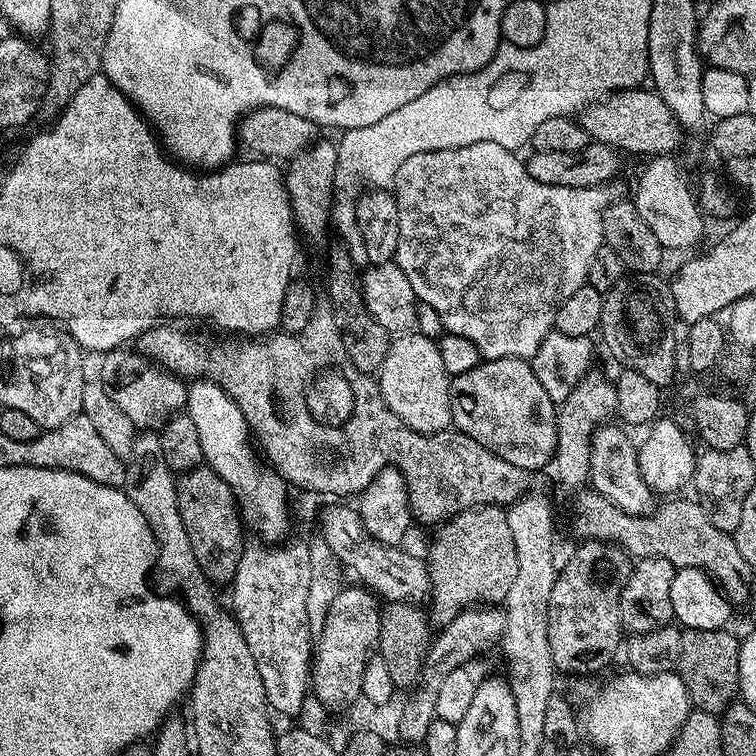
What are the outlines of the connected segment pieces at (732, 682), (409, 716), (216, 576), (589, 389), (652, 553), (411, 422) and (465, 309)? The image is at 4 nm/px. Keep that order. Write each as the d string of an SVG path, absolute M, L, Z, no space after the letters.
M729 629L687 630L681 633L676 673L686 686L688 699L700 712L721 715L739 693L738 654L740 640Z
M477 606L467 608L464 612L459 612L449 624L443 625L440 637L431 641L428 656L424 660L424 670L420 678L420 683L411 689L408 701L404 704L404 709L400 712L400 721L396 724L396 732L399 739L405 744L423 745L426 738L426 729L430 722L437 720L434 710L434 698L438 698L438 690L442 683L442 678L450 674L450 670L458 670L471 665L472 659L501 643L506 630L506 614L500 606Z
M201 466L191 468L176 481L178 494L178 514L182 514L182 522L186 526L186 534L190 534L190 546L194 546L194 558L202 570L202 574L213 585L227 585L238 570L238 562L242 558L246 541L240 533L242 512L232 487L214 471L213 468Z
M589 374L559 405L556 414L558 442L552 456L550 473L564 488L580 488L590 480L590 454L592 453L592 435L601 424L605 423L616 410L616 385L604 376Z
M587 495L581 498L580 513L576 516L576 528L581 537L615 544L632 558L666 558L666 562L677 569L692 567L704 571L732 602L744 602L753 595L754 569L748 565L746 558L742 558L742 554L738 554L735 539L718 530L718 526L710 522L704 505L695 499L669 499L669 504L661 503L652 515L643 517L626 514L601 496Z
M418 331L397 335L389 343L388 353L378 371L380 393L386 406L410 430L422 434L446 432L453 427L450 410L450 377L442 366L439 343Z
M474 142L470 146L458 146L446 150L434 150L414 154L414 158L406 158L402 166L398 166L394 195L398 206L398 250L395 264L410 278L410 286L414 286L414 294L419 303L434 306L438 310L438 318L442 318L444 332L462 334L462 338L470 338L474 346L478 346L481 357L486 360L498 358L518 358L528 360L542 344L548 332L553 331L556 322L556 311L574 290L586 283L590 270L590 258L605 247L602 234L602 218L604 211L617 199L615 187L571 188L570 186L546 186L535 181L527 172L525 161L516 152L498 146L498 142Z

